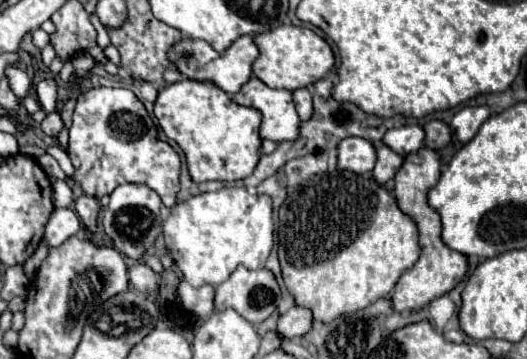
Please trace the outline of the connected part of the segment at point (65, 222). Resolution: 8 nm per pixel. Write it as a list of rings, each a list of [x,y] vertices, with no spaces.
[[[58,208],[52,212],[46,224],[44,238],[48,240],[50,246],[60,246],[78,232],[80,232],[80,218],[76,216],[76,212],[70,208]]]

